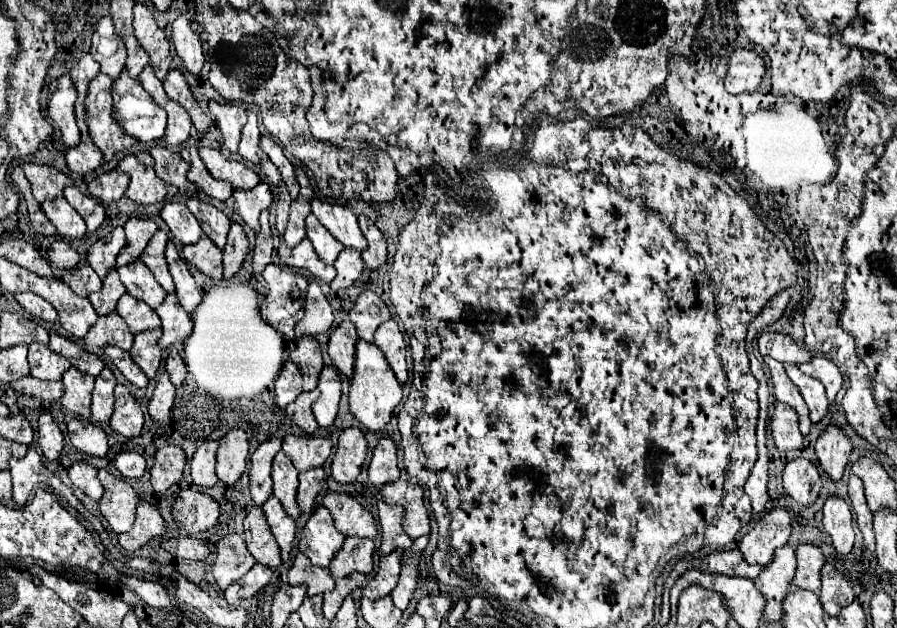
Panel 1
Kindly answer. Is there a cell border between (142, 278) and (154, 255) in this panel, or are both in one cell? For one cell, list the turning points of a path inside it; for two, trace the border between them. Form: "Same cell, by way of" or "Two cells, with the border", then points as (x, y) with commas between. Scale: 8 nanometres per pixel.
Two cells, with the border (139, 259), (150, 269), (156, 281), (167, 291), (167, 294)

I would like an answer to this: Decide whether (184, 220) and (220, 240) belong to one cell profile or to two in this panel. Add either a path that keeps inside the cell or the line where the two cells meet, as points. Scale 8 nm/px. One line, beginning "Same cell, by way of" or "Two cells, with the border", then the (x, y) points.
Two cells, with the border (185, 203), (194, 214), (194, 217), (200, 222), (204, 235)

